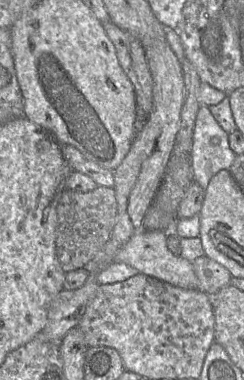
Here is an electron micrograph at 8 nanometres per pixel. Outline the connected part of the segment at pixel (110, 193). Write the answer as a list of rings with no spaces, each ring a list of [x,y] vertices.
[[[97,186],[89,192],[65,190],[57,205],[56,254],[65,273],[84,268],[102,250],[117,221],[113,187]]]

